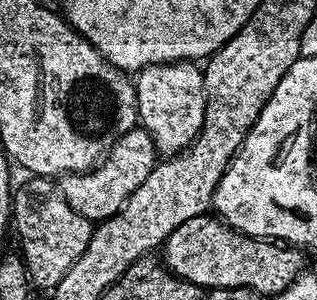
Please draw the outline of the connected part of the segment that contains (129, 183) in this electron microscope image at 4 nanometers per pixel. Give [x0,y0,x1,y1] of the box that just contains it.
[59,124,159,223]

